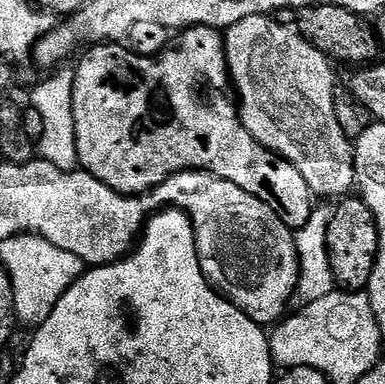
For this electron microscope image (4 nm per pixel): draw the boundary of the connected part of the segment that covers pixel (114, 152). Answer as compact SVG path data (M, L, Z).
M186 28L178 36L181 37L170 48L163 49L158 56L136 56L135 53L128 52L124 48L126 45L121 42L95 44L86 51L89 53L82 58L81 65L75 68L73 78L73 113L75 114L75 146L77 147L78 165L84 171L90 172L95 178L99 178L99 182L111 186L111 190L121 192L125 196L139 196L142 192L149 192L155 186L163 184L167 178L171 178L180 172L190 170L210 172L227 182L235 182L235 186L239 186L239 190L247 190L247 194L255 194L255 198L259 198L264 204L269 204L271 210L275 210L275 214L279 214L279 218L283 218L283 222L287 227L294 230L302 228L311 218L315 207L313 191L307 186L307 182L303 182L303 174L299 174L299 170L295 170L295 166L291 166L291 162L287 162L282 156L276 156L274 152L262 146L242 126L240 119L233 118L233 120L228 120L227 117L220 116L215 109L208 108L197 97L199 92L198 87L193 85L193 76L197 76L197 68L205 68L205 64L209 64L209 60L213 60L213 56L217 56L217 52L222 52L225 49L222 33L215 28Z

